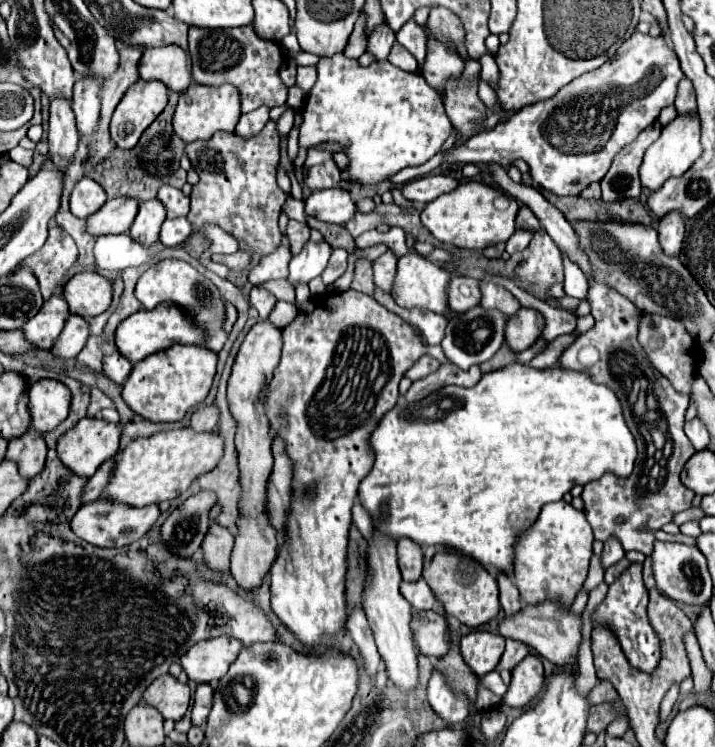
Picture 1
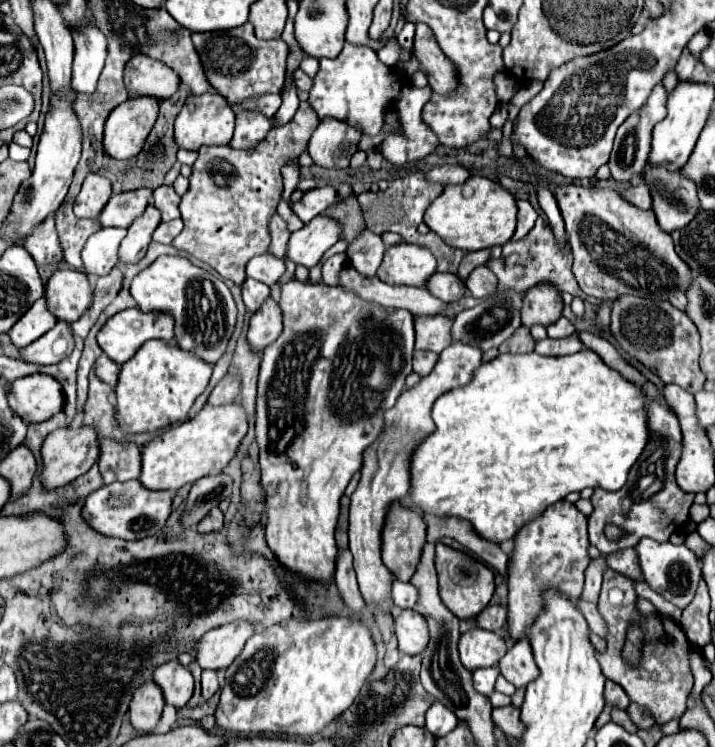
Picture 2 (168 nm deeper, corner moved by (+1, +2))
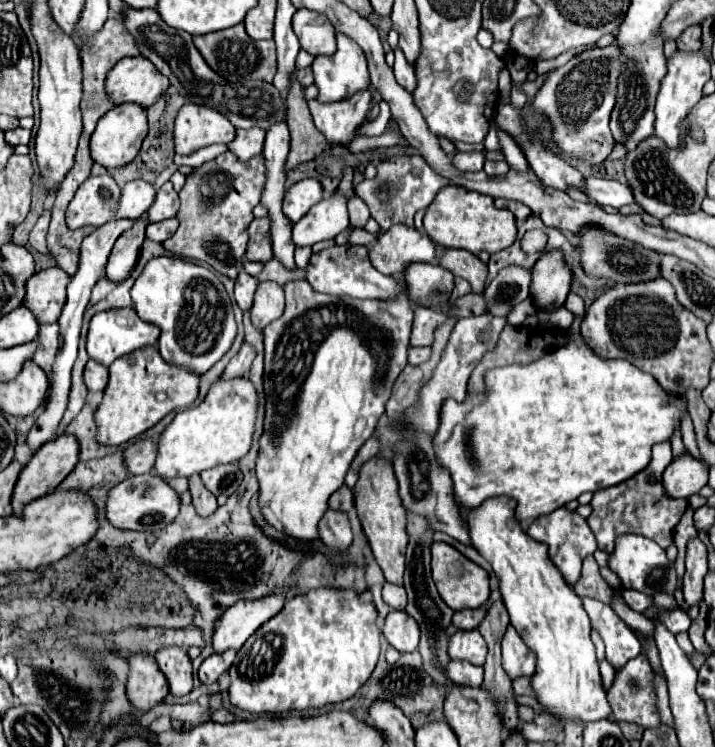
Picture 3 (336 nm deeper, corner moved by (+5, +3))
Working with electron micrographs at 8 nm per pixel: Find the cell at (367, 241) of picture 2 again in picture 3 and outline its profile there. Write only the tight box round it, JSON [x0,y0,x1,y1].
[347,194,369,228]

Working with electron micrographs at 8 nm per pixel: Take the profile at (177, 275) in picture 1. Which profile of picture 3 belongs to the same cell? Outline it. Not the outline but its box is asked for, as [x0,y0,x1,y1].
[131,256,237,372]

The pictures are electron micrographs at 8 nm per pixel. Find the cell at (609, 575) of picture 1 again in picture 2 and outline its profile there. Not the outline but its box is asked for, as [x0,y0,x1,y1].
[597,569,693,723]

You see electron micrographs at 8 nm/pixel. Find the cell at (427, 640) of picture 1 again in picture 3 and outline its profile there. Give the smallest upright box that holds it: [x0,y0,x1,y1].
[383,610,419,652]

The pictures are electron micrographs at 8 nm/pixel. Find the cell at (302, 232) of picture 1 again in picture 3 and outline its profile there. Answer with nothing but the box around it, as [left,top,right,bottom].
[245,218,273,262]

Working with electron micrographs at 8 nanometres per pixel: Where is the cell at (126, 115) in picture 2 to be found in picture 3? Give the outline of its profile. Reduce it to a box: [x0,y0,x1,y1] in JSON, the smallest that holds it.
[91,104,147,168]

